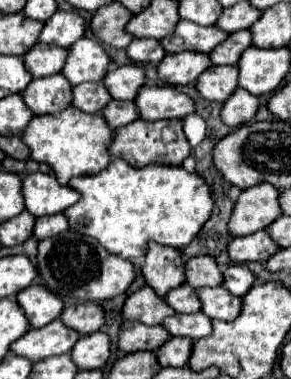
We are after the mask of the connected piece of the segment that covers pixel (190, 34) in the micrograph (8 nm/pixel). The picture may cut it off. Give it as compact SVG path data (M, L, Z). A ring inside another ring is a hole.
M180 20L176 24L176 30L172 36L162 38L162 48L168 52L204 52L208 54L212 48L216 48L228 34L224 30L218 30L216 26L198 26L194 22Z

